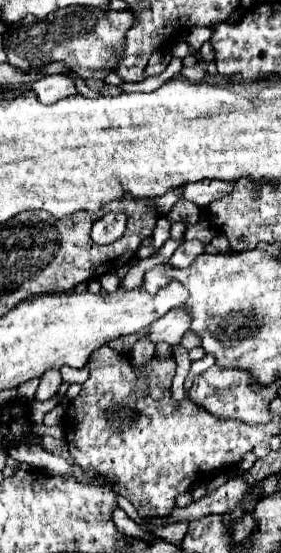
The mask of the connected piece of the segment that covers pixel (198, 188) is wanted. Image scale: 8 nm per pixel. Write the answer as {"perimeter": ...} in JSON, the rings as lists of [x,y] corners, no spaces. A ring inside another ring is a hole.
{"perimeter":[[[201,180],[201,182],[193,182],[193,184],[185,184],[183,190],[185,190],[185,200],[197,204],[199,208],[205,208],[213,200],[227,196],[233,190],[233,182]]]}

